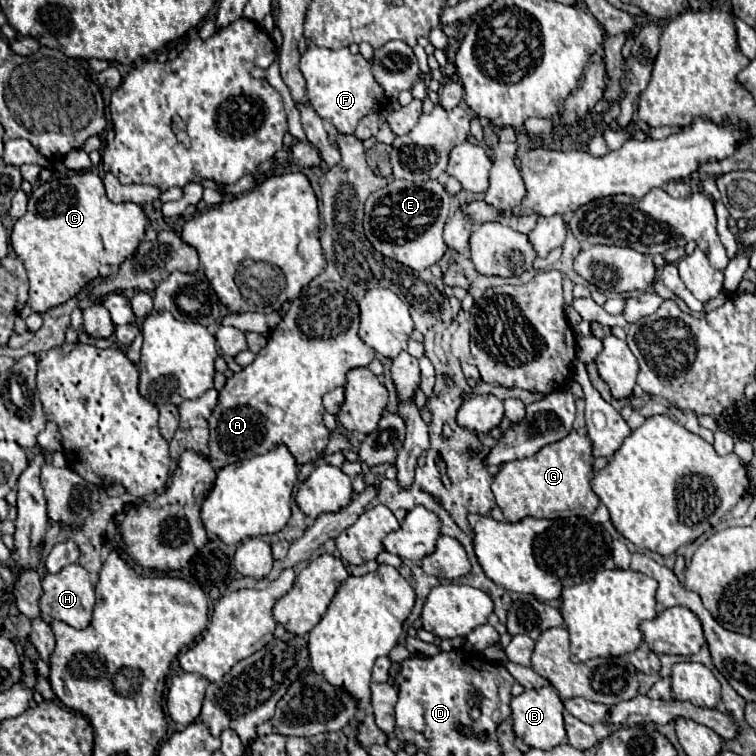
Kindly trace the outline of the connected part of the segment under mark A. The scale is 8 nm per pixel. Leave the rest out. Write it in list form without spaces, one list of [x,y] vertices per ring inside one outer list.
[[[324,282],[318,288],[304,288],[254,362],[230,376],[218,392],[218,404],[208,418],[210,458],[234,464],[280,444],[290,450],[296,466],[318,458],[330,436],[322,422],[322,396],[344,386],[346,372],[368,366],[374,356],[358,336],[358,304],[344,286]]]

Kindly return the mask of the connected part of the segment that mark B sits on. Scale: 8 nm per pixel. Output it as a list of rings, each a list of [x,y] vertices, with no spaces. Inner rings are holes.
[[[552,686],[544,688],[534,688],[534,690],[524,690],[520,696],[514,696],[510,702],[512,708],[512,724],[514,724],[514,734],[530,748],[540,748],[540,750],[550,750],[566,740],[566,730],[564,730],[564,706],[562,700],[558,698],[558,692]]]

